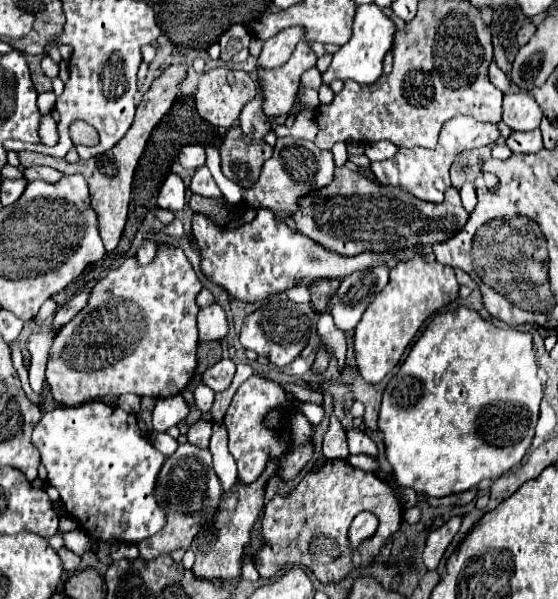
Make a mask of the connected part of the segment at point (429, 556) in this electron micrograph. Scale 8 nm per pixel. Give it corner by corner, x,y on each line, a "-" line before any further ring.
450,517
440,529
436,529
436,531
432,531
428,535
426,547
424,547
424,555
422,555
422,561
424,561
428,571
434,571
438,567
446,547
450,545
450,541
454,539
454,535
460,529
460,521
462,521
462,517

